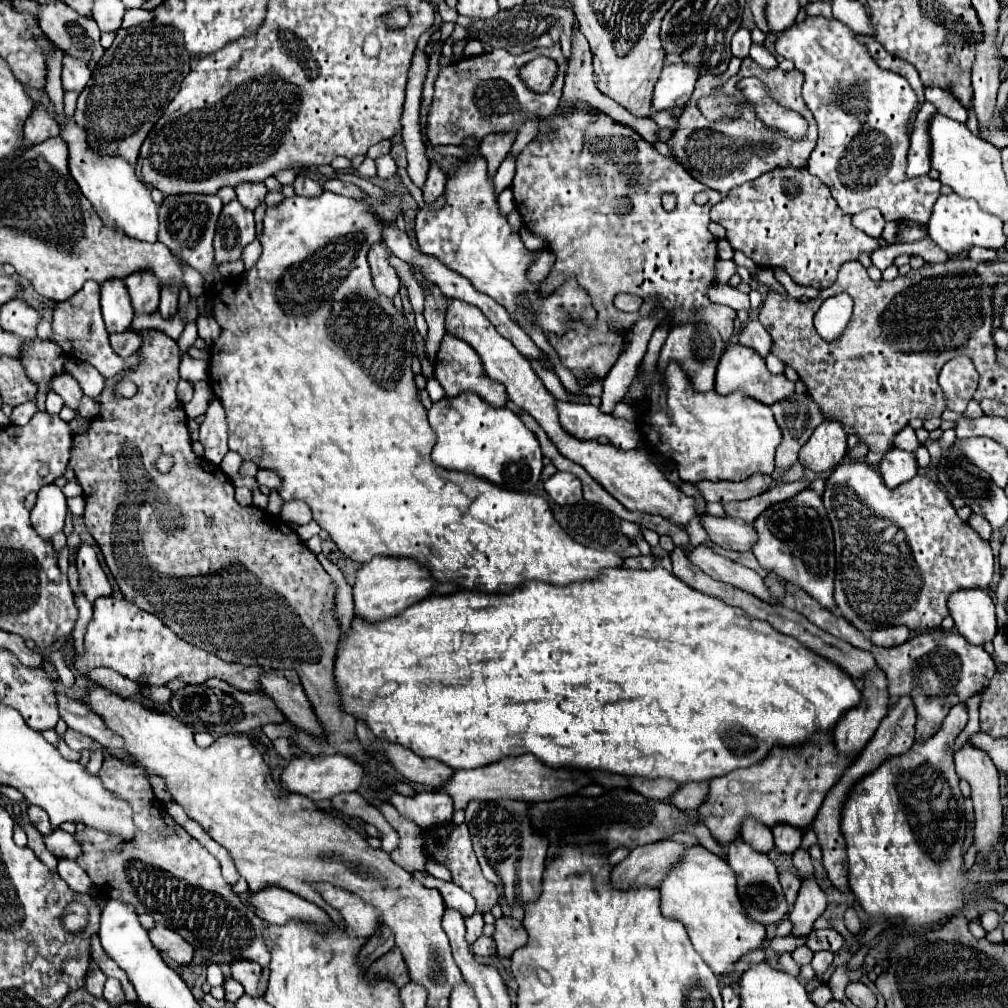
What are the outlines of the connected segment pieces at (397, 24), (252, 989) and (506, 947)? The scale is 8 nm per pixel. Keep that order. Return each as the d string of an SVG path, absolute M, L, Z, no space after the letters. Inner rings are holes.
M398 6L398 8L386 14L383 20L390 29L403 28L409 23L410 14L404 6Z
M240 962L240 964L232 964L232 978L238 980L246 994L252 996L252 998L260 998L258 994L258 982L260 982L260 976L262 976L262 968L258 964L252 964L252 962Z
M500 918L500 920L496 920L496 932L492 938L496 942L496 954L510 958L516 948L526 946L528 932L522 928L522 924L516 924L516 920Z

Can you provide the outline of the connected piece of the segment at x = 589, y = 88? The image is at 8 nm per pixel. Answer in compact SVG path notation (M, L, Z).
M580 30L576 34L576 40L572 40L572 56L568 60L568 76L560 106L562 112L578 106L594 106L618 120L618 104L612 104L612 100L608 100L608 96L604 96L594 84L592 54L588 48L588 40L580 34Z

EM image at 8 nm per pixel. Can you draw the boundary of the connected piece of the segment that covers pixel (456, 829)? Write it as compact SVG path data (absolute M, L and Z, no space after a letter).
M442 824L442 826L434 826L434 828L428 828L424 830L422 834L424 838L424 854L428 858L432 858L434 862L442 864L444 868L450 870L452 874L452 882L458 884L460 888L464 888L468 894L474 896L476 900L476 910L480 914L484 912L490 912L492 906L496 906L498 902L498 896L496 896L496 886L492 882L488 882L482 872L480 872L480 866L478 866L478 860L474 856L474 850L472 850L472 842L470 842L470 834L468 834L468 826L466 824Z

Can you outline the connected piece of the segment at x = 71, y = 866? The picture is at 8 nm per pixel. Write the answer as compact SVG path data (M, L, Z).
M60 860L58 862L58 874L70 886L70 890L74 894L90 894L94 890L92 882L88 880L88 874L72 860Z

